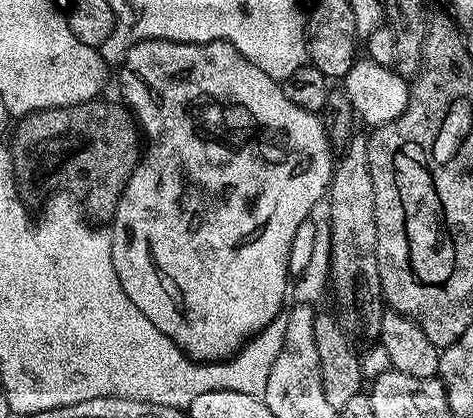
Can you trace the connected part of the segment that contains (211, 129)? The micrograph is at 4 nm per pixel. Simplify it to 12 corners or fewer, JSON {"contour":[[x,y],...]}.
{"contour":[[141,41],[122,289],[196,361],[288,301],[319,114],[227,41]]}

